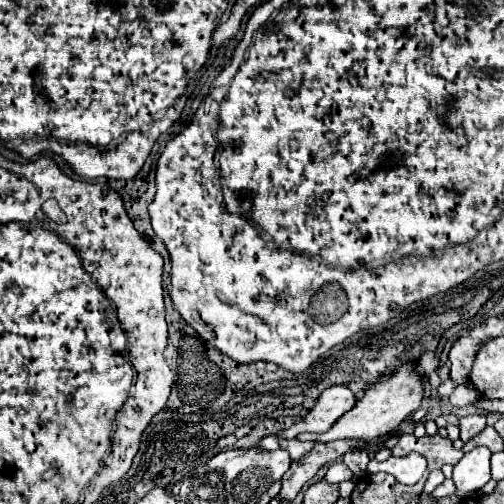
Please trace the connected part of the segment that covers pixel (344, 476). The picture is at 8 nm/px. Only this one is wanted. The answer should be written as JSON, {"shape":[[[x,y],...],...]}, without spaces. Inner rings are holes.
{"shape":[[[342,461],[332,463],[326,471],[326,477],[324,477],[324,481],[332,483],[332,485],[340,485],[342,481],[348,481],[348,479],[352,479],[352,471]]]}

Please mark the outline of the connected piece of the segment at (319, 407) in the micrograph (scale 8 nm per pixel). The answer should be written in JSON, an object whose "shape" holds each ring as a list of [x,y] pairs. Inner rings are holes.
{"shape":[[[334,385],[330,389],[326,389],[318,399],[314,409],[308,411],[306,417],[302,417],[300,423],[292,425],[290,429],[278,431],[278,437],[286,437],[292,439],[296,437],[296,433],[302,431],[314,431],[314,433],[324,433],[328,431],[334,421],[338,421],[344,413],[348,413],[352,407],[356,405],[356,397],[354,393],[346,387],[346,385]]]}

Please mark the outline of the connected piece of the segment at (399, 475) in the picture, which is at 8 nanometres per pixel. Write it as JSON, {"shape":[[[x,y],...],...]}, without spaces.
{"shape":[[[410,453],[406,457],[392,455],[390,459],[386,459],[382,463],[372,459],[368,463],[368,473],[378,473],[378,471],[386,471],[386,473],[394,475],[404,485],[416,485],[426,471],[426,459],[420,453]]]}

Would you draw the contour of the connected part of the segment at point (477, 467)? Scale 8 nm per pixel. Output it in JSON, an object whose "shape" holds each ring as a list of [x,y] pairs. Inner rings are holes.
{"shape":[[[476,447],[454,465],[454,483],[458,497],[484,487],[490,481],[490,457],[492,451],[488,447]]]}

